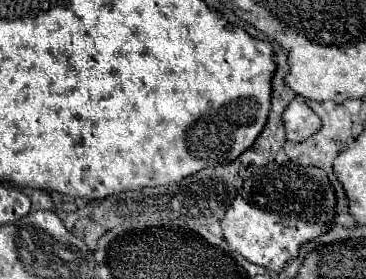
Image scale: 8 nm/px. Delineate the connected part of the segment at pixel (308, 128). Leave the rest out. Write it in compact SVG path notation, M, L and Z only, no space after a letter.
M299 96L295 98L285 114L283 114L283 124L287 130L287 140L291 142L303 142L321 128L321 118L305 104L305 100Z

